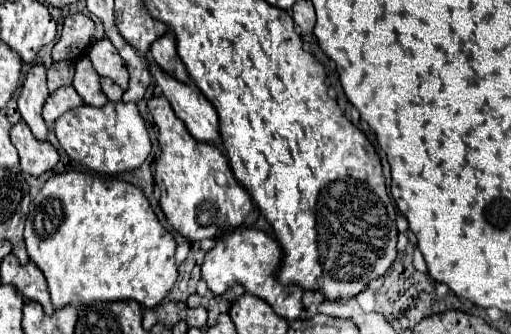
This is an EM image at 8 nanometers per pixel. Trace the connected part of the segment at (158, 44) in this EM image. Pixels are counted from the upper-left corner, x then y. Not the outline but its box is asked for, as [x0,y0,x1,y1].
[151,33,189,83]

